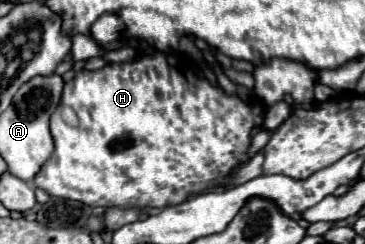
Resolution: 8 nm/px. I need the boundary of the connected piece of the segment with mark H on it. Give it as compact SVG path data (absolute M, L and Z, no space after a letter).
M154 52L152 56L138 56L132 62L124 64L106 64L102 70L90 72L90 70L80 70L74 80L66 82L64 94L60 100L60 106L70 106L76 116L78 116L78 126L68 126L62 116L60 108L52 114L50 120L50 132L54 136L54 154L42 164L38 176L34 176L32 184L36 188L46 190L50 196L56 198L66 198L66 200L78 200L88 206L120 206L120 208L162 208L162 206L174 206L180 204L188 198L188 194L200 194L206 188L222 186L232 170L240 166L240 162L246 162L246 150L250 146L250 130L254 126L264 124L264 106L262 102L242 102L238 96L228 96L220 86L212 86L208 80L200 78L196 70L188 64L188 60L174 56L174 54L164 54L164 52Z

